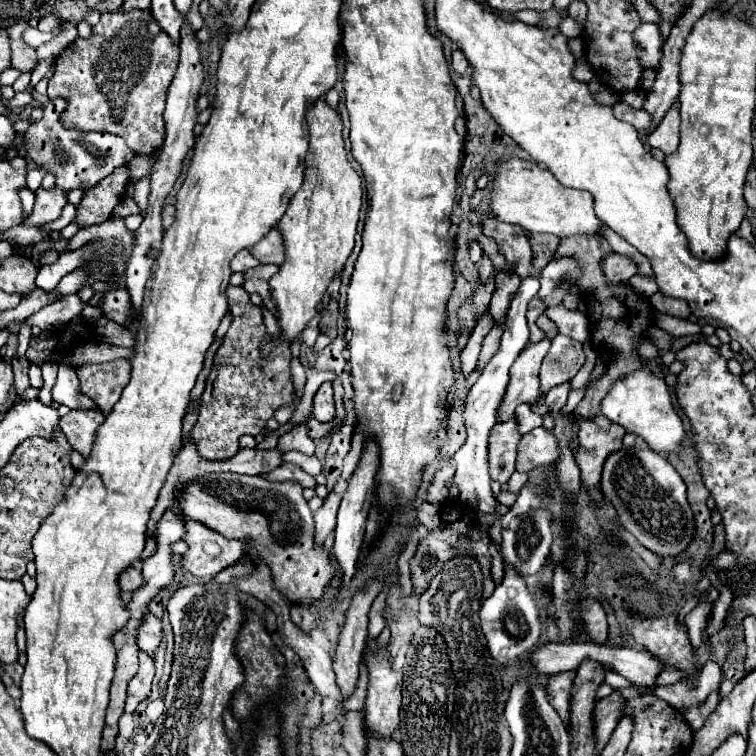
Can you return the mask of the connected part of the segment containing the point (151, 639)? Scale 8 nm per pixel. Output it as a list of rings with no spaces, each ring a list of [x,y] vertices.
[[[146,613],[144,623],[140,625],[140,631],[138,631],[140,651],[154,657],[156,649],[160,647],[160,641],[162,641],[162,621],[158,617],[154,617],[152,613]]]

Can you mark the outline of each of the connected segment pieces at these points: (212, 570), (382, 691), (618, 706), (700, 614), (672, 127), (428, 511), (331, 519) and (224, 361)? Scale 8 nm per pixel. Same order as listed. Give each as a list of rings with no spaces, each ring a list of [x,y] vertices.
[[[188,519],[188,535],[184,535],[184,541],[190,545],[188,553],[184,553],[184,567],[202,579],[214,577],[228,563],[244,555],[244,541],[224,539],[224,535],[194,519]]]
[[[370,643],[370,657],[368,657],[370,681],[368,681],[368,695],[366,695],[366,709],[364,719],[366,727],[372,737],[390,739],[400,723],[400,689],[402,679],[392,671],[392,663],[388,653],[384,657],[376,657],[374,643]]]
[[[612,691],[612,695],[608,695],[596,703],[596,737],[598,737],[596,749],[598,749],[598,753],[604,749],[616,723],[624,715],[624,707],[626,707],[626,699],[620,691]]]
[[[712,587],[708,591],[708,599],[704,603],[698,603],[698,607],[692,609],[684,619],[684,625],[688,629],[688,637],[690,637],[690,643],[694,649],[698,649],[702,645],[702,635],[704,635],[704,629],[708,623],[710,605],[712,605],[712,601],[716,601],[716,595],[718,595],[718,591]]]
[[[678,101],[670,107],[666,117],[660,121],[660,127],[648,135],[650,147],[662,149],[664,155],[672,155],[680,143],[680,109]]]
[[[426,503],[417,509],[417,519],[421,525],[433,531],[441,524],[439,513],[440,505]]]
[[[340,479],[334,489],[328,493],[328,497],[324,499],[324,505],[314,513],[314,521],[316,521],[316,545],[322,545],[326,541],[326,537],[334,531],[336,527],[336,513],[340,507],[340,501],[346,493],[346,481]]]
[[[228,287],[228,301],[232,323],[216,351],[212,373],[206,379],[206,389],[202,393],[198,421],[190,433],[204,459],[228,459],[240,451],[238,439],[244,433],[258,435],[264,431],[266,421],[282,405],[294,401],[294,385],[290,375],[290,347],[280,341],[270,359],[260,361],[260,341],[266,335],[266,325],[260,307],[250,303],[244,287]]]

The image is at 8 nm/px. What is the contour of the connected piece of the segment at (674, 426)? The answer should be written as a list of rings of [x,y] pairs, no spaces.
[[[646,367],[634,371],[632,375],[626,375],[624,379],[618,379],[612,385],[612,389],[602,401],[602,415],[606,415],[612,423],[622,425],[628,433],[642,437],[648,443],[648,447],[656,453],[680,455],[682,451],[686,431],[680,415],[672,405],[668,385],[662,377],[650,373]]]

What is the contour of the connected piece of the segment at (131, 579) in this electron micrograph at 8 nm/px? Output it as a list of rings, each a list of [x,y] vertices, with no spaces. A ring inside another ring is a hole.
[[[130,567],[128,571],[124,571],[122,575],[120,575],[120,587],[124,589],[124,591],[130,591],[130,593],[134,593],[134,591],[138,591],[140,587],[142,587],[142,573],[140,573],[140,569],[136,569],[136,567]]]

